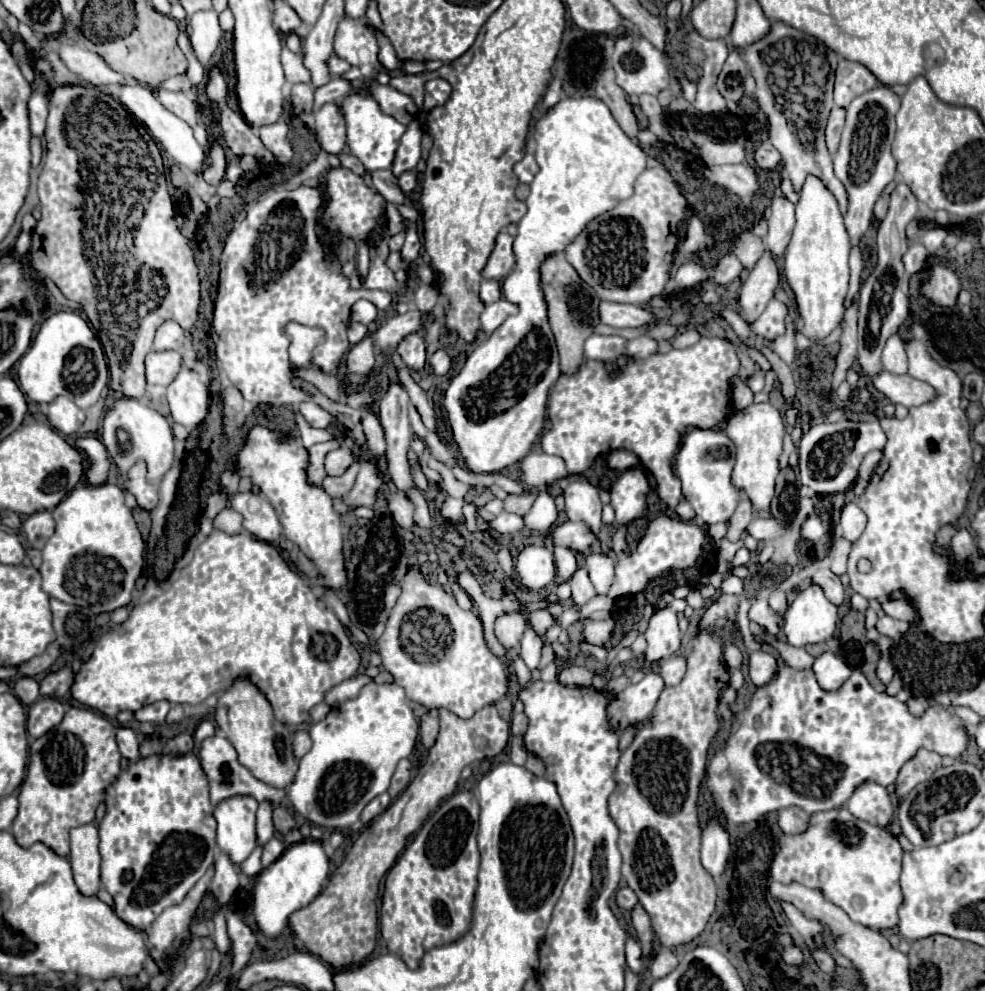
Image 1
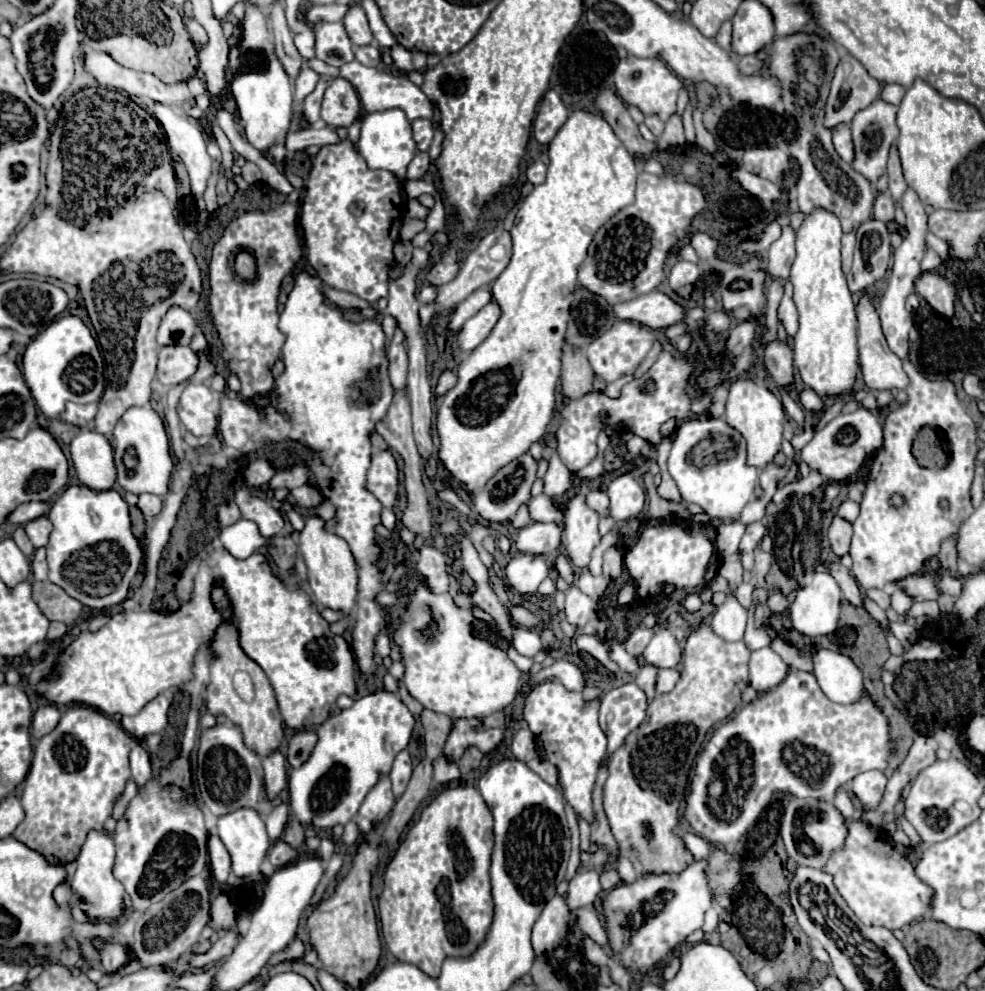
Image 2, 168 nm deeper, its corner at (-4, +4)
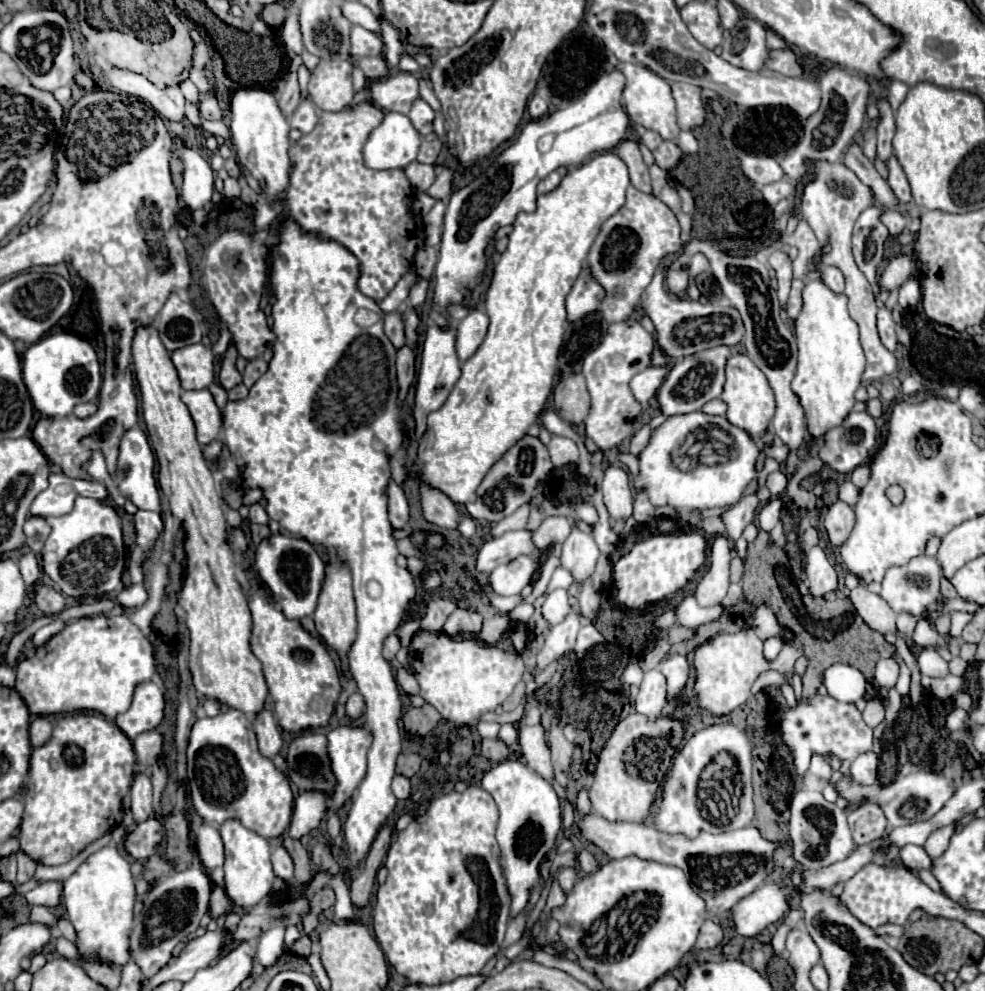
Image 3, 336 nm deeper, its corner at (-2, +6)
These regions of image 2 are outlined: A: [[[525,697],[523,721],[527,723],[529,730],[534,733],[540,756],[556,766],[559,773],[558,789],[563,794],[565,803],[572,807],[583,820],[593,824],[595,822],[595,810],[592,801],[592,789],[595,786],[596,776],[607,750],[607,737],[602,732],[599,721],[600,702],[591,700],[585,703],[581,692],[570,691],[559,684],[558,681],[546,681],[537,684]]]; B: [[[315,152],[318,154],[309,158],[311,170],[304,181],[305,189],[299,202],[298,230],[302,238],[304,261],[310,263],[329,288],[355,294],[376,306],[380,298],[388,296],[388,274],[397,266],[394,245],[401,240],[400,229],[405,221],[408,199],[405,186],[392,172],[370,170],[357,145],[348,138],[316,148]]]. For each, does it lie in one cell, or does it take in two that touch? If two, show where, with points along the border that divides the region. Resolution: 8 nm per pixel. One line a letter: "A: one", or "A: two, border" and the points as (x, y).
A: one
B: one

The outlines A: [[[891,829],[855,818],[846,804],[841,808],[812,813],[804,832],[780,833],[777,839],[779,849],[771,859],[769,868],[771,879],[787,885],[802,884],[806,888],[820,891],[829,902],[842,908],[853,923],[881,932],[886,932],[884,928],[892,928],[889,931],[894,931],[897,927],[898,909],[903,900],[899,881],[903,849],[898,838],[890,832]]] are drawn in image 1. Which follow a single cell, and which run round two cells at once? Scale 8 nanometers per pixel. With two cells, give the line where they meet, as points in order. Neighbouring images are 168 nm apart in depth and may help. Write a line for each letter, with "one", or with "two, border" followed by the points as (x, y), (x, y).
A: one

